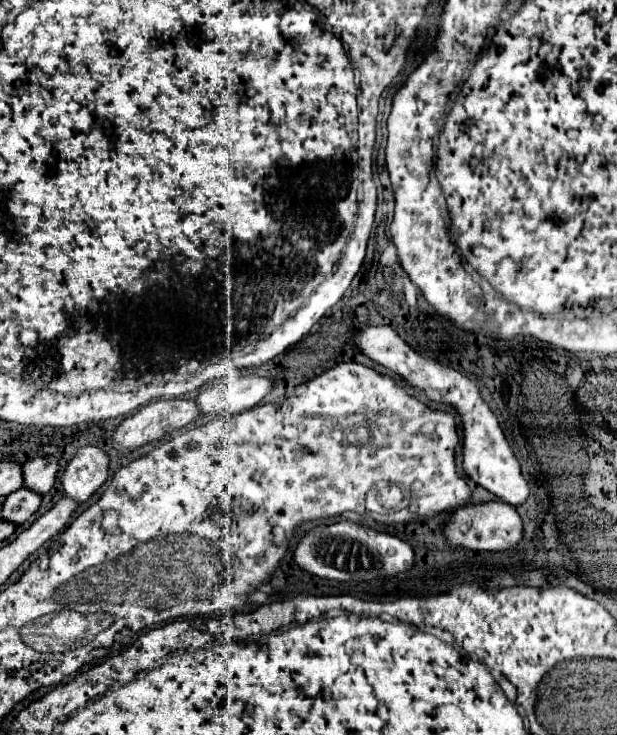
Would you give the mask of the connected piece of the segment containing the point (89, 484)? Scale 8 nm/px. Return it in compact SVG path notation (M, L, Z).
M94 445L82 447L68 463L62 475L64 493L84 503L106 483L108 467L110 467L110 455L104 449Z

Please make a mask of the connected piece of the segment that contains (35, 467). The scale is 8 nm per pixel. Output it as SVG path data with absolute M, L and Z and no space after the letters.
M54 455L34 457L24 463L24 487L46 495L56 481L58 473L58 459Z

